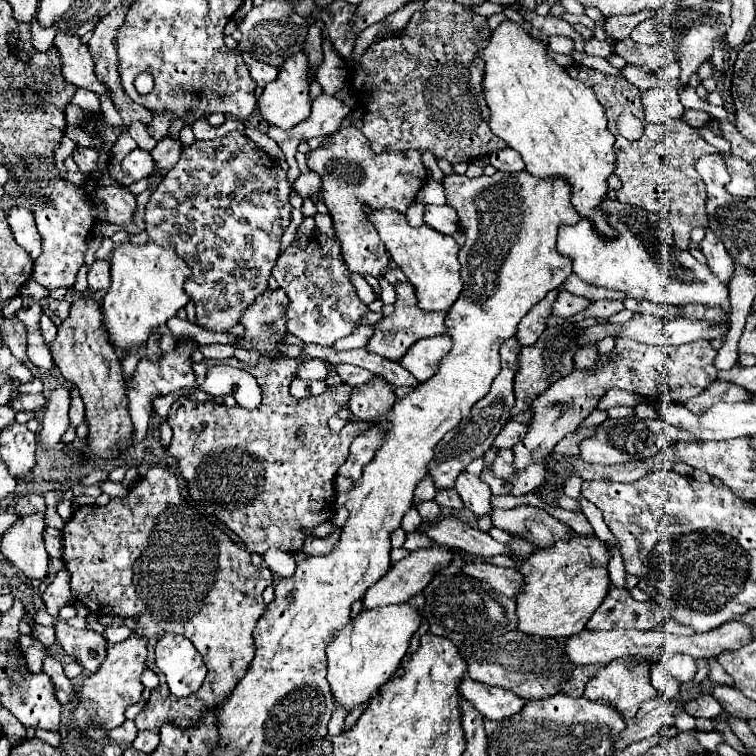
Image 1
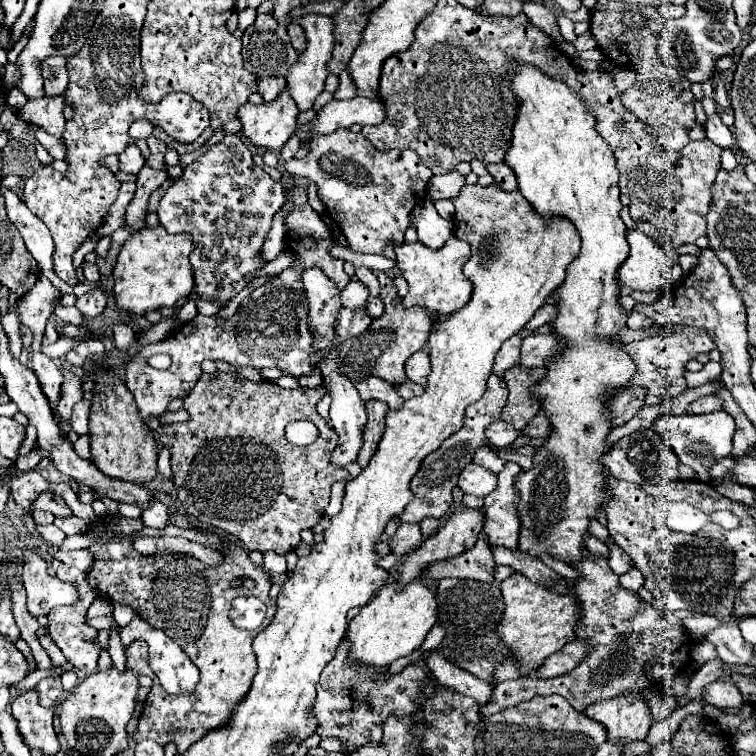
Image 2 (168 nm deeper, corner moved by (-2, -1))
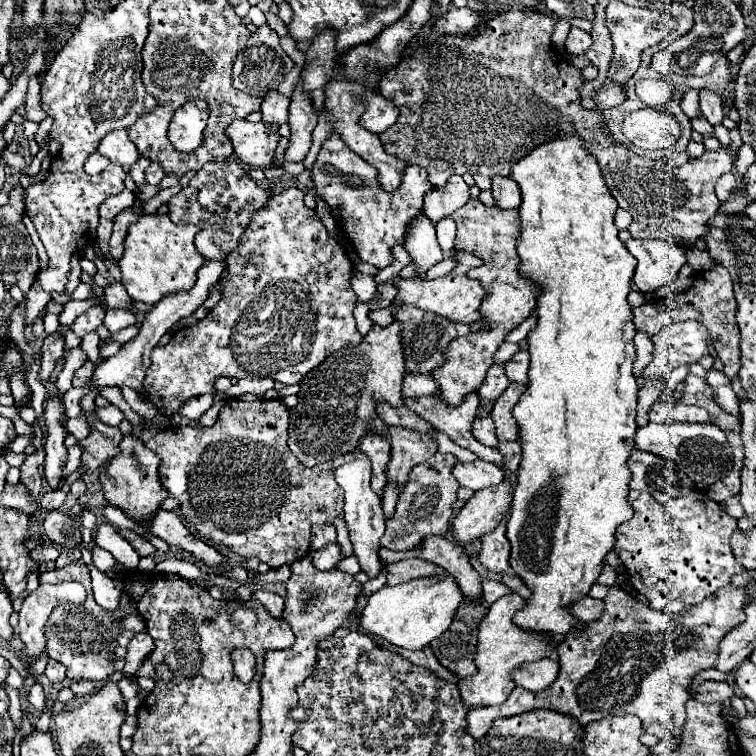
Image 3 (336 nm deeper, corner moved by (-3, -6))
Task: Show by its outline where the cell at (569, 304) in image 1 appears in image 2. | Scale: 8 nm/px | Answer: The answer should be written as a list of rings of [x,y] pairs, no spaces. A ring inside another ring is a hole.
[[[553,302],[553,304],[543,304],[543,306],[535,312],[535,316],[525,324],[525,328],[537,330],[537,328],[541,328],[543,324],[555,320],[555,316],[557,316],[557,304],[555,304],[555,302]]]

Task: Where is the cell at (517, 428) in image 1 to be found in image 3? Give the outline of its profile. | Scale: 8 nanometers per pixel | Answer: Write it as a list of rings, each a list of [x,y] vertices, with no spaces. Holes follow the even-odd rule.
[[[476,417],[472,421],[472,435],[482,443],[482,445],[498,445],[498,439],[496,439],[496,433],[494,433],[494,423],[490,417]]]

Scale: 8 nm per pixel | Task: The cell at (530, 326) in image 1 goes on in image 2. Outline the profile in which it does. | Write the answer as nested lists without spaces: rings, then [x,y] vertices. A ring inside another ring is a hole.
[[[517,334],[505,340],[505,344],[501,346],[501,350],[499,350],[497,358],[495,358],[495,368],[493,368],[495,374],[503,376],[505,370],[509,370],[513,364],[519,362],[519,348],[521,348],[521,342],[523,342],[523,338],[517,336]]]

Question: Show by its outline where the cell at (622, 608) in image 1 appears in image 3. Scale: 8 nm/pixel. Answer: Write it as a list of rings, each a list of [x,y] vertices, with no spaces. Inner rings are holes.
[[[726,585],[718,589],[712,597],[704,599],[700,605],[686,609],[684,613],[670,615],[656,611],[644,603],[638,603],[632,595],[628,595],[620,587],[610,587],[608,597],[604,599],[604,613],[594,623],[584,623],[580,633],[570,631],[566,639],[556,647],[560,655],[560,675],[552,687],[530,693],[526,689],[514,689],[510,697],[494,707],[478,707],[468,711],[468,733],[474,739],[480,739],[488,733],[490,725],[498,717],[514,717],[532,709],[550,709],[562,715],[576,717],[576,721],[586,727],[592,721],[600,721],[606,715],[636,715],[642,721],[646,733],[656,735],[658,739],[672,739],[680,737],[682,727],[686,723],[685,704],[690,699],[688,685],[690,681],[704,669],[714,669],[719,653],[719,644],[722,637],[732,631],[734,627],[744,623],[744,601],[746,601],[744,587],[736,589]]]

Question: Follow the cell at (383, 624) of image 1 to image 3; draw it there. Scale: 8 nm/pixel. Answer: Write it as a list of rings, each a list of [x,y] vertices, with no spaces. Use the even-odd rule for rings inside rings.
[[[420,577],[418,581],[408,581],[400,585],[384,585],[376,591],[362,611],[360,629],[380,635],[404,649],[424,649],[444,631],[448,631],[452,617],[462,601],[460,587],[450,577]]]

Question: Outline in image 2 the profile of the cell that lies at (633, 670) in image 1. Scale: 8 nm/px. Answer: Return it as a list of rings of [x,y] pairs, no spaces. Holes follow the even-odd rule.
[[[619,694],[585,708],[585,714],[607,728],[609,740],[643,740],[653,724],[653,716],[643,694]]]

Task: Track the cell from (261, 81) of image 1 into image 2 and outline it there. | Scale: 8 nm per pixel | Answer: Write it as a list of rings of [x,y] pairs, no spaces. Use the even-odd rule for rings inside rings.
[[[283,76],[259,78],[259,94],[263,96],[265,102],[271,102],[283,88],[285,88],[285,78]]]

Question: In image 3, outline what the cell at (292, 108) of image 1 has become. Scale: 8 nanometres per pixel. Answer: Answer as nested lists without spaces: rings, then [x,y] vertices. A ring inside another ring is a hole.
[[[246,119],[234,121],[228,127],[228,139],[232,143],[234,155],[250,169],[264,169],[274,161],[274,149],[278,145],[278,125],[250,123]]]

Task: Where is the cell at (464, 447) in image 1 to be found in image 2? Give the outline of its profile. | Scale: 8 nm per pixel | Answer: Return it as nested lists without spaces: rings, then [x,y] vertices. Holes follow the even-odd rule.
[[[489,376],[487,380],[487,392],[483,394],[481,400],[477,400],[477,404],[471,404],[465,412],[465,424],[459,432],[455,432],[453,436],[449,436],[439,450],[431,452],[419,472],[415,474],[415,478],[411,480],[411,490],[415,494],[413,502],[407,504],[407,508],[403,510],[403,514],[399,516],[399,520],[403,522],[421,522],[423,518],[427,516],[433,516],[433,518],[441,518],[445,516],[445,512],[451,508],[453,504],[453,498],[451,498],[451,492],[453,488],[457,486],[457,476],[459,472],[473,460],[475,452],[479,448],[485,448],[489,444],[487,436],[485,436],[485,430],[487,430],[487,424],[493,424],[495,420],[501,418],[501,412],[507,404],[507,384],[503,380],[503,376]]]

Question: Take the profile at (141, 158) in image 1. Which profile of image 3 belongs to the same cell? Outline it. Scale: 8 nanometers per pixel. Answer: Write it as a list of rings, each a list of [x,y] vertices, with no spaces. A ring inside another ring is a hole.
[[[126,129],[108,133],[108,135],[100,141],[98,153],[100,153],[100,155],[106,155],[112,163],[122,165],[122,167],[130,167],[130,165],[140,157],[136,145],[128,139]]]

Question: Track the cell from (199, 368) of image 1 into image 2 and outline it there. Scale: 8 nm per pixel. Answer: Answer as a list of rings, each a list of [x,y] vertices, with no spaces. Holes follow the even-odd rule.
[[[237,372],[203,374],[183,400],[183,408],[189,412],[189,420],[159,426],[157,430],[159,442],[171,448],[173,482],[177,498],[187,508],[187,514],[195,516],[203,524],[211,524],[229,532],[241,540],[247,550],[273,550],[277,554],[287,554],[289,550],[297,548],[301,542],[299,532],[313,528],[325,514],[333,482],[347,476],[347,470],[335,468],[335,464],[331,464],[339,436],[335,436],[329,422],[317,412],[317,404],[325,394],[327,390],[323,386],[281,388],[269,380],[253,382],[239,376]],[[293,420],[313,422],[319,428],[319,438],[305,448],[289,444],[285,438],[285,426]]]

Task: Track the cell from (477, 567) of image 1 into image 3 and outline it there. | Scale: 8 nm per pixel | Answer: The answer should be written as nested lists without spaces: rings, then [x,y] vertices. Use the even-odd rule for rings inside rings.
[[[402,559],[396,563],[386,563],[386,577],[388,577],[388,585],[398,585],[404,581],[412,581],[418,577],[430,577],[430,575],[438,575],[438,573],[446,573],[444,569],[440,569],[434,563],[428,563],[424,559]]]

